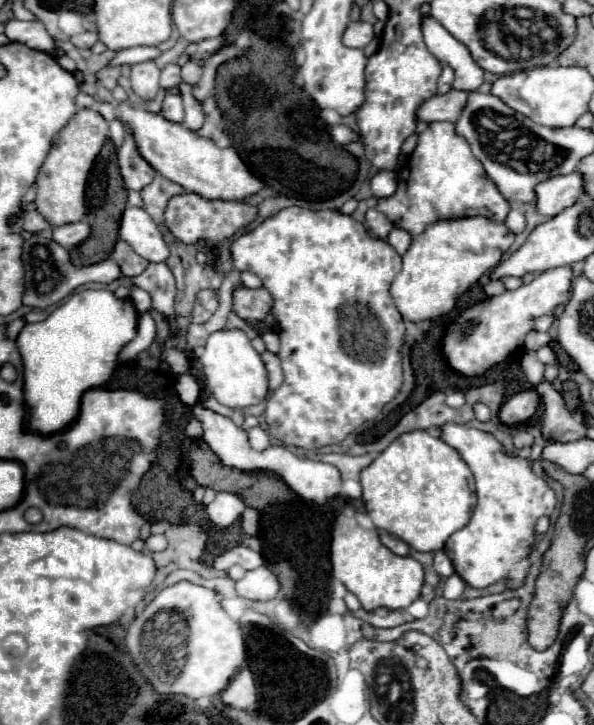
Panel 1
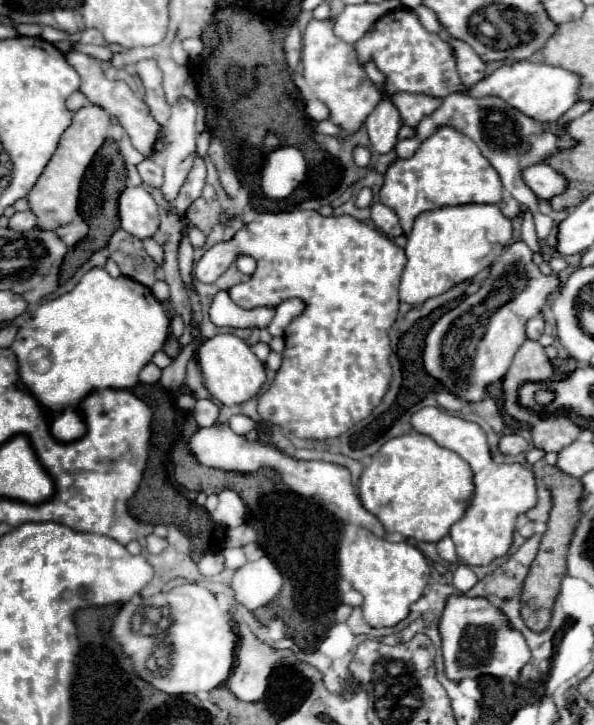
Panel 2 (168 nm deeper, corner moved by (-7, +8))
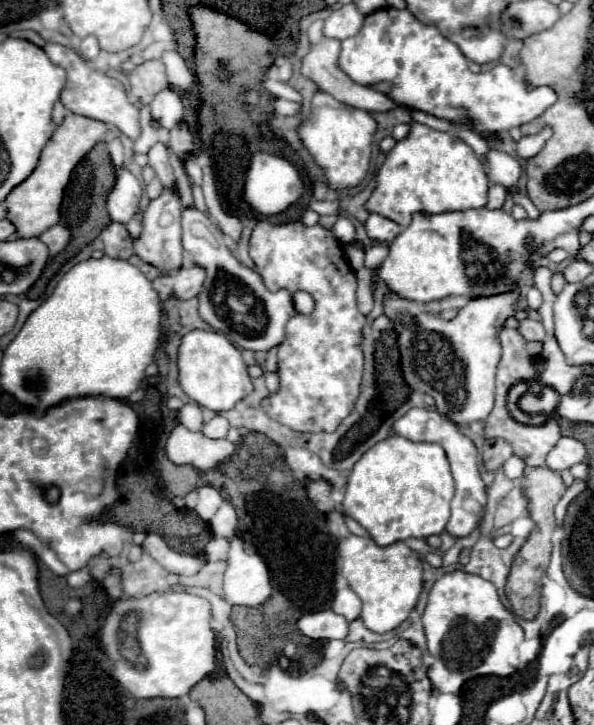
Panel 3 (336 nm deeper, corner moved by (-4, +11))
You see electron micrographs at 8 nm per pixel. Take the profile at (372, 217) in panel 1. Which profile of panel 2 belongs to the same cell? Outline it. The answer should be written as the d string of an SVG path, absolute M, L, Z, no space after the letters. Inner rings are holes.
M373 204L371 206L371 220L375 222L377 230L381 230L389 238L395 238L395 236L403 234L399 218L395 216L395 212L391 208L387 208L383 204Z

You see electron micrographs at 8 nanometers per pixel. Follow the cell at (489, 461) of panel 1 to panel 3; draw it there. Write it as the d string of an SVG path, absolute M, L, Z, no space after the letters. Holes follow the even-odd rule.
M410 409L406 415L402 415L394 423L394 431L410 441L438 443L444 447L448 461L450 461L454 481L456 481L456 493L452 499L452 515L446 525L446 533L450 533L452 537L468 537L474 529L478 529L482 525L484 509L488 503L488 489L480 477L478 453L476 453L476 445L472 443L472 439L466 437L464 433L460 433L452 421L448 421L434 409Z

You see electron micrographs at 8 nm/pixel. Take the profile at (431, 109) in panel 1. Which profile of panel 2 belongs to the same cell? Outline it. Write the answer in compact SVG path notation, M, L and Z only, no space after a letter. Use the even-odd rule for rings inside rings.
M407 92L391 94L389 100L399 110L403 124L407 124L407 126L417 124L417 120L429 116L429 112L433 112L433 108L437 108L437 104L441 104L441 100L433 100L433 98L421 96L421 94L407 94Z

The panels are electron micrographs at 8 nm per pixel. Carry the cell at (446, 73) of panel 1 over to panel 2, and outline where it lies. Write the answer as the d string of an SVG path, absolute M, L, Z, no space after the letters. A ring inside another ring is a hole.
M453 94L443 98L441 106L427 118L423 118L417 126L415 126L415 134L407 140L401 140L395 146L395 152L399 158L409 158L417 152L417 148L431 136L435 134L439 128L443 126L451 126L455 130L459 130L461 134L469 136L481 150L481 154L493 164L493 168L497 170L503 188L523 206L537 210L537 196L525 188L525 182L521 180L521 168L527 168L529 164L541 164L545 160L545 156L553 156L553 152L565 150L573 146L573 140L565 138L565 136L553 136L551 132L547 132L547 124L545 122L537 122L537 120L529 120L527 116L521 116L521 112L517 112L515 108L509 108L509 104L505 104L501 98L471 98L467 94Z

